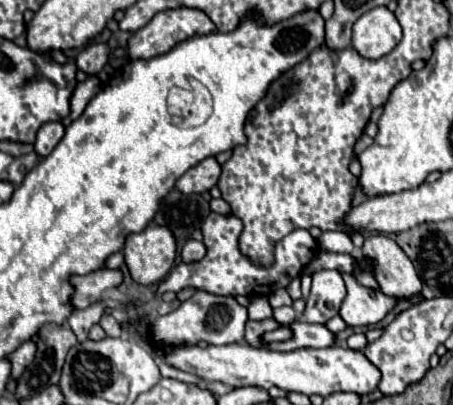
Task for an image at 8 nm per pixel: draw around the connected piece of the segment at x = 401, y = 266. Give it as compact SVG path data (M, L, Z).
M385 235L369 237L363 245L363 255L373 259L375 279L387 297L409 299L421 295L421 279L395 241Z

